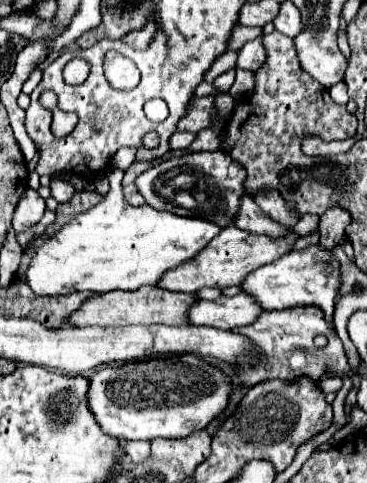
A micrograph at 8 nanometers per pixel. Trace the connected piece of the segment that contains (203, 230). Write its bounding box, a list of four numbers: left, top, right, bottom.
[27,167,221,295]

